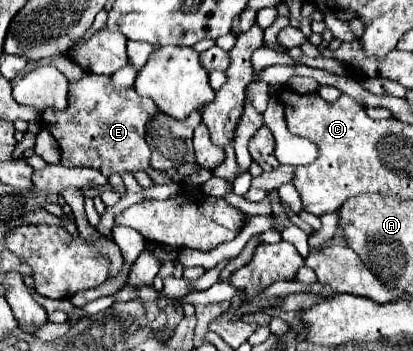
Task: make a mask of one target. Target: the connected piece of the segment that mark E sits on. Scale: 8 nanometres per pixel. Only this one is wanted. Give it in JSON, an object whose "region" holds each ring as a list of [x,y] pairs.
{"region":[[[83,73],[81,79],[69,83],[69,95],[67,95],[67,109],[65,111],[53,111],[49,121],[49,111],[43,113],[43,127],[51,131],[51,135],[57,139],[61,147],[61,165],[65,167],[91,167],[101,171],[103,175],[109,177],[111,173],[122,175],[124,172],[134,174],[137,171],[145,171],[153,180],[154,184],[169,183],[171,179],[164,172],[157,171],[149,167],[149,155],[151,149],[145,143],[145,123],[157,113],[157,105],[151,99],[145,99],[137,95],[133,87],[117,89],[113,81],[105,75],[93,75],[93,73]]]}

